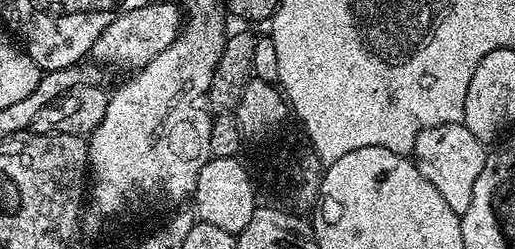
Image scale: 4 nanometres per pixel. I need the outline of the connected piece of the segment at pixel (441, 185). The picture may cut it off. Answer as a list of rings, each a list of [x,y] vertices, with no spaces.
[[[449,123],[429,127],[415,137],[413,160],[419,173],[437,187],[441,199],[453,207],[453,211],[462,215],[469,211],[469,203],[473,200],[473,183],[477,183],[477,175],[481,175],[481,167],[485,167],[488,150],[484,142],[469,131],[469,127],[462,123]]]

